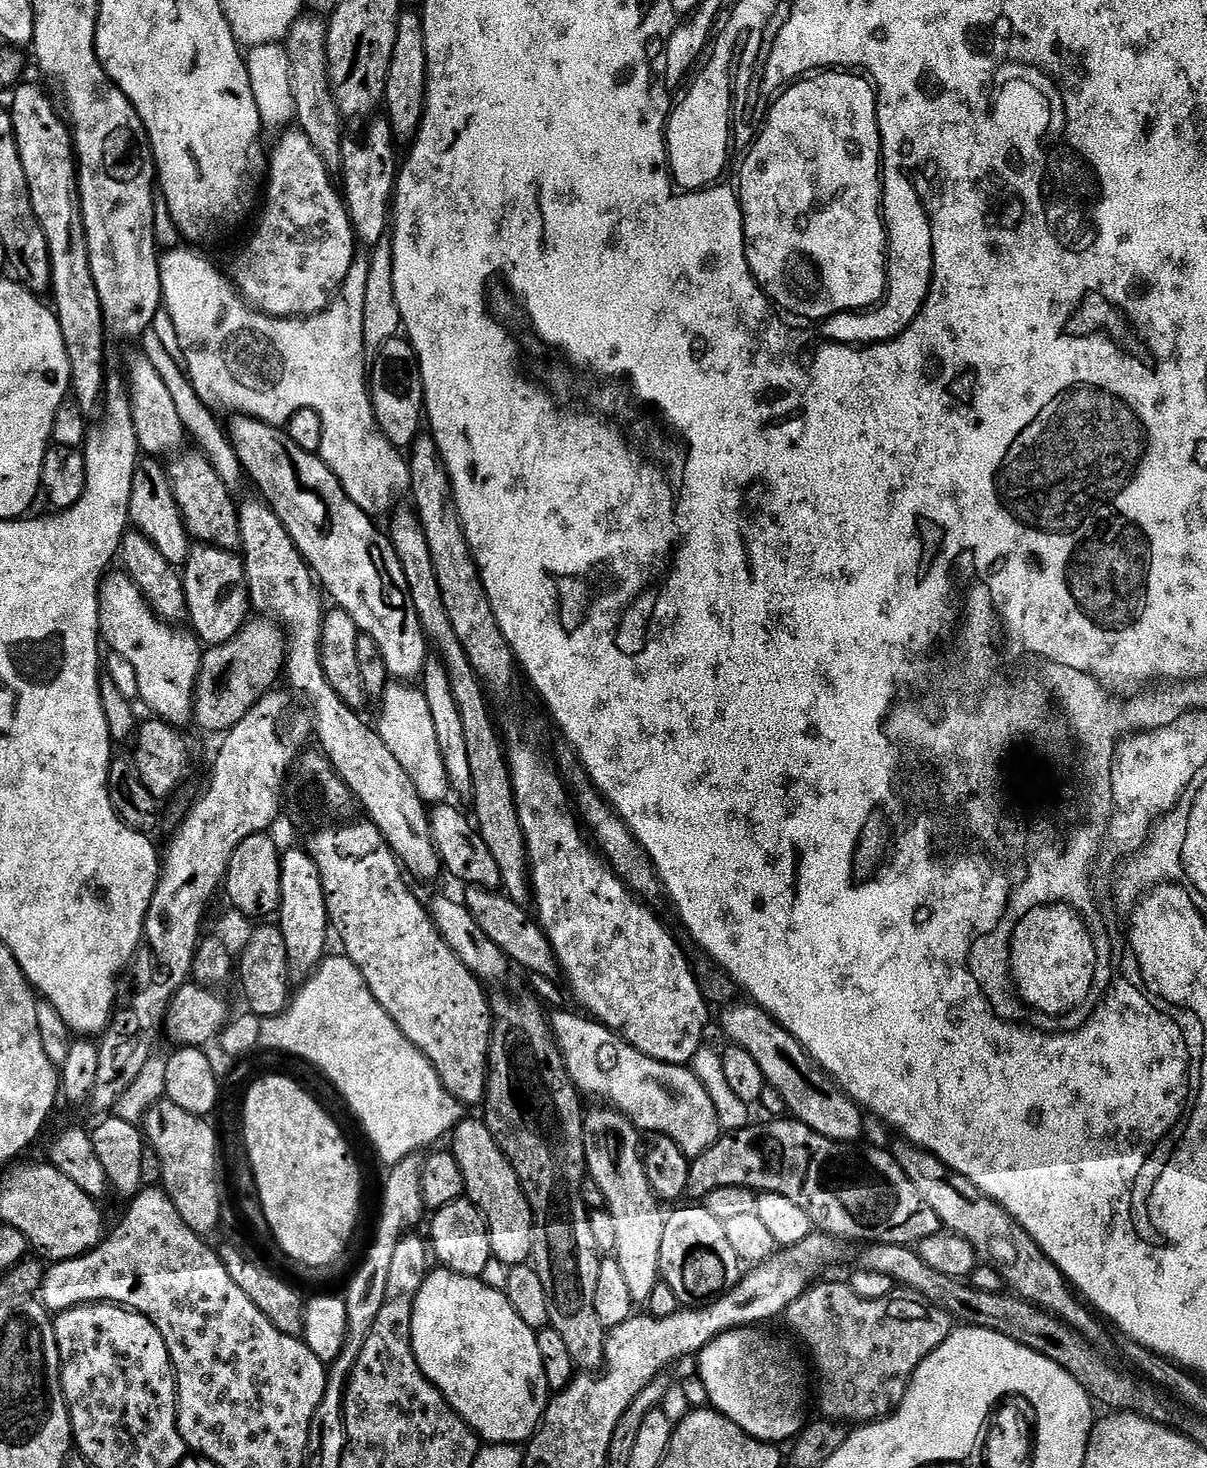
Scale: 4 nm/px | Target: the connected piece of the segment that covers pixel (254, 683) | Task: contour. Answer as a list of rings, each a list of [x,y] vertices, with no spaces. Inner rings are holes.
[[[245,623],[239,634],[224,644],[213,644],[200,660],[200,673],[196,676],[196,724],[208,732],[228,732],[254,705],[273,691],[276,678],[286,666],[286,636],[275,623]]]

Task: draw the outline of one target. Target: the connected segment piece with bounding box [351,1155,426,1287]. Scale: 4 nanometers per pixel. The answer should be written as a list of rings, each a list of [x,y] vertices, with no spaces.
[[[419,1155],[408,1156],[401,1164],[391,1165],[387,1169],[388,1177],[384,1180],[384,1197],[380,1200],[380,1221],[376,1224],[376,1237],[368,1248],[368,1253],[359,1261],[351,1276],[359,1283],[371,1283],[379,1287],[386,1286],[386,1278],[390,1270],[390,1258],[394,1258],[394,1246],[398,1246],[400,1237],[409,1231],[411,1224],[420,1220],[420,1215],[426,1212],[424,1199],[420,1193],[420,1166],[422,1160]]]

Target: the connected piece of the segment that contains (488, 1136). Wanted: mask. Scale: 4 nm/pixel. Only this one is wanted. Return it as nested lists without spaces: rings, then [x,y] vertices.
[[[483,1119],[461,1120],[451,1133],[451,1140],[450,1151],[462,1172],[467,1199],[486,1218],[493,1257],[504,1264],[525,1263],[532,1255],[532,1207],[511,1162],[504,1157]]]

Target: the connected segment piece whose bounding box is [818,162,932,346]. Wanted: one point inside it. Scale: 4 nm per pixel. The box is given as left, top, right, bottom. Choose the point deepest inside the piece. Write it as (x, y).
(906, 225)

